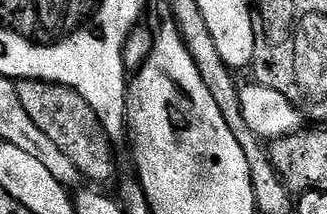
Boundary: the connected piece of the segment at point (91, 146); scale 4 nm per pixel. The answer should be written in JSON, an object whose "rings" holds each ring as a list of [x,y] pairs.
{"rings":[[[42,80],[16,81],[19,102],[23,102],[23,110],[27,110],[31,122],[71,158],[78,173],[89,180],[109,180],[113,176],[113,148],[104,128],[97,120],[95,110],[83,102],[83,98],[74,88],[65,88],[61,84],[48,84]]]}

